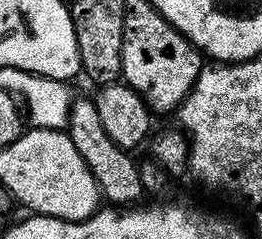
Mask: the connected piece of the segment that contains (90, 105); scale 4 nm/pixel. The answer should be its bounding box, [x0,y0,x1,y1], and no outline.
[66,97,146,204]

